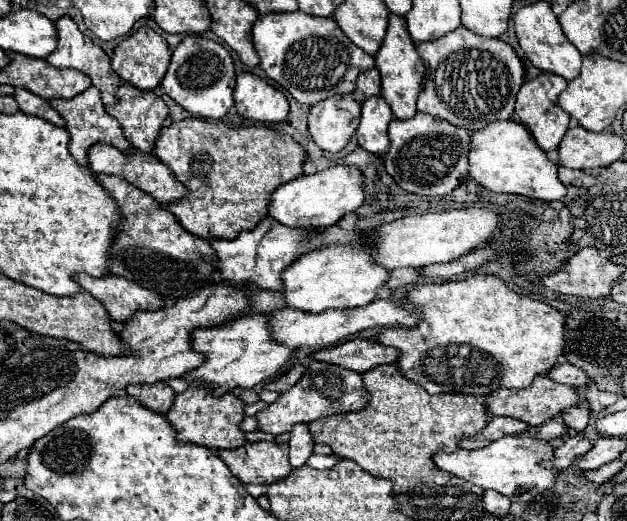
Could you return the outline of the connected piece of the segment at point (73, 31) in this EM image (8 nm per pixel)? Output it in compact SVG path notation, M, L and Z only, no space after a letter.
M60 17L56 21L56 29L58 29L58 47L52 55L48 55L46 61L58 69L78 69L78 71L86 73L92 79L92 85L100 89L104 105L110 107L112 103L116 103L116 89L120 85L120 79L110 69L110 59L102 51L102 47L98 47L90 37L86 37L70 17Z

